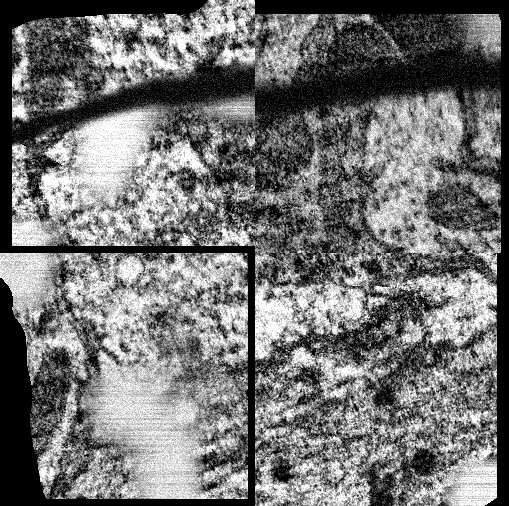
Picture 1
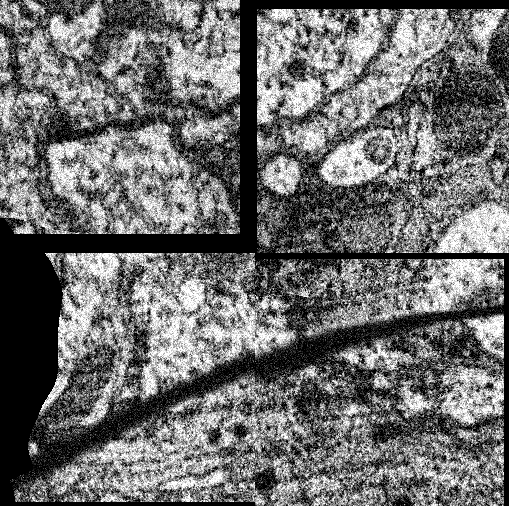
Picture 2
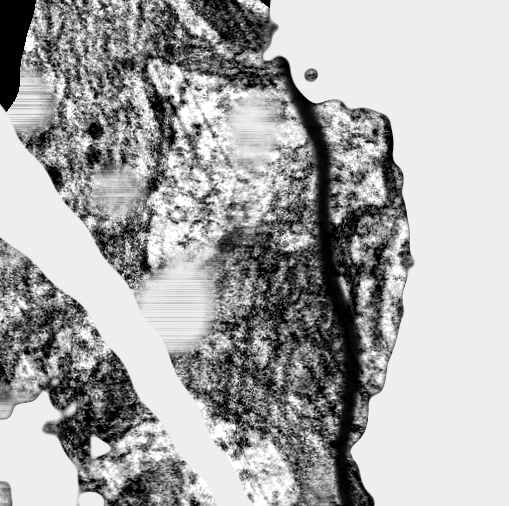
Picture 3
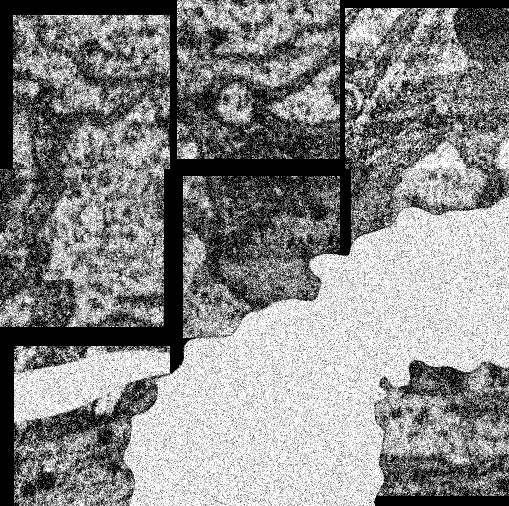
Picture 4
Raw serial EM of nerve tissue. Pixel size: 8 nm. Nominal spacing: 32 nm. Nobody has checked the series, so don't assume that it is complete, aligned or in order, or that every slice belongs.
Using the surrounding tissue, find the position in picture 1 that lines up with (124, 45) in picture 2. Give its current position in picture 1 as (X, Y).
(62, 94)

